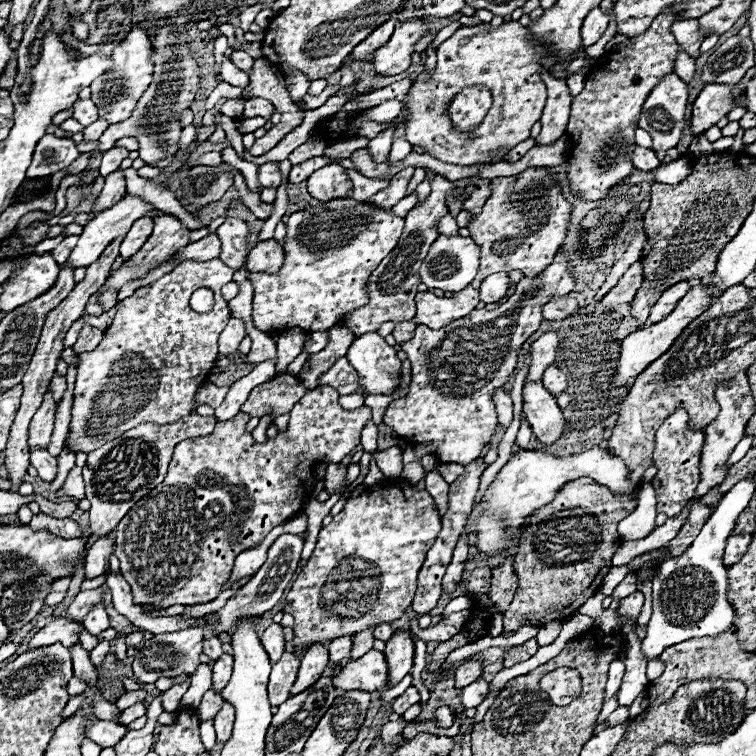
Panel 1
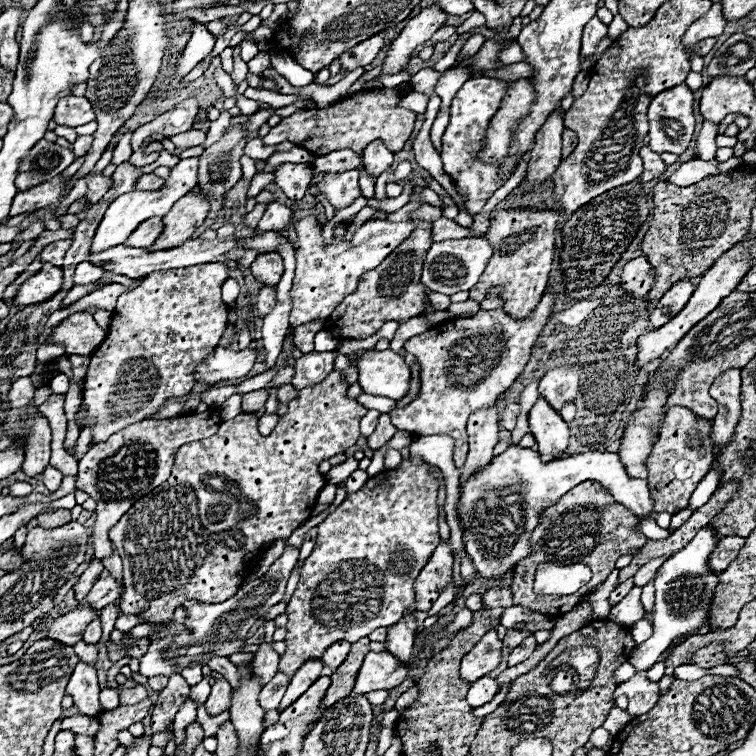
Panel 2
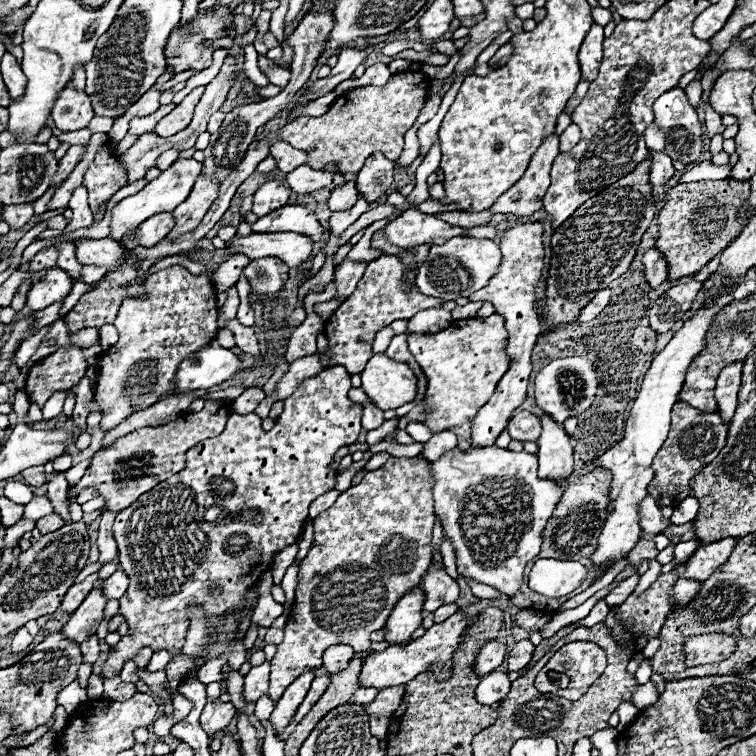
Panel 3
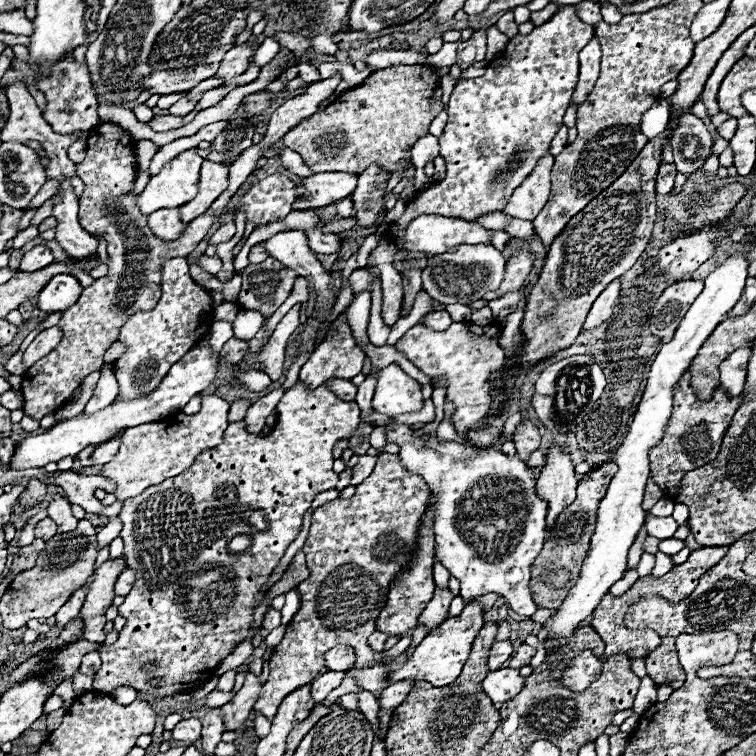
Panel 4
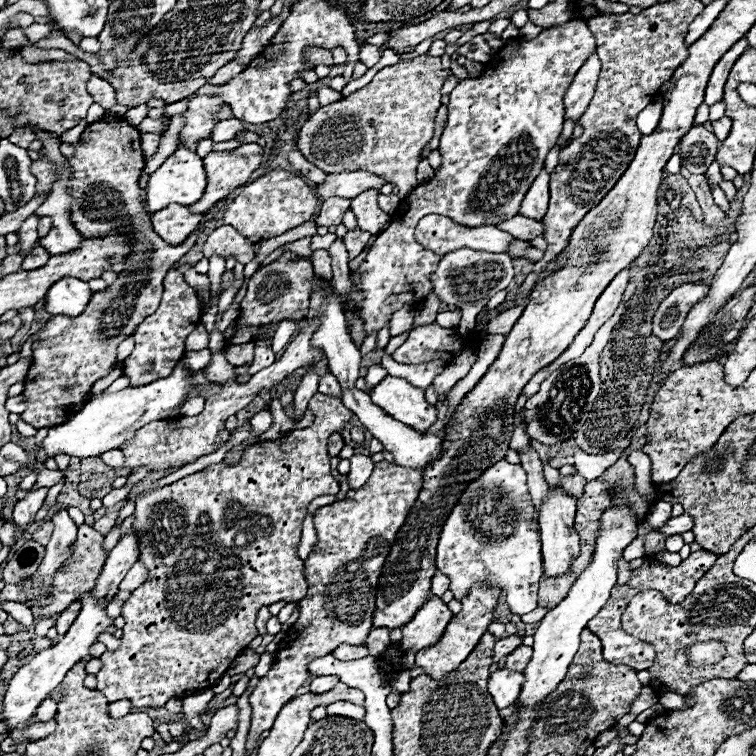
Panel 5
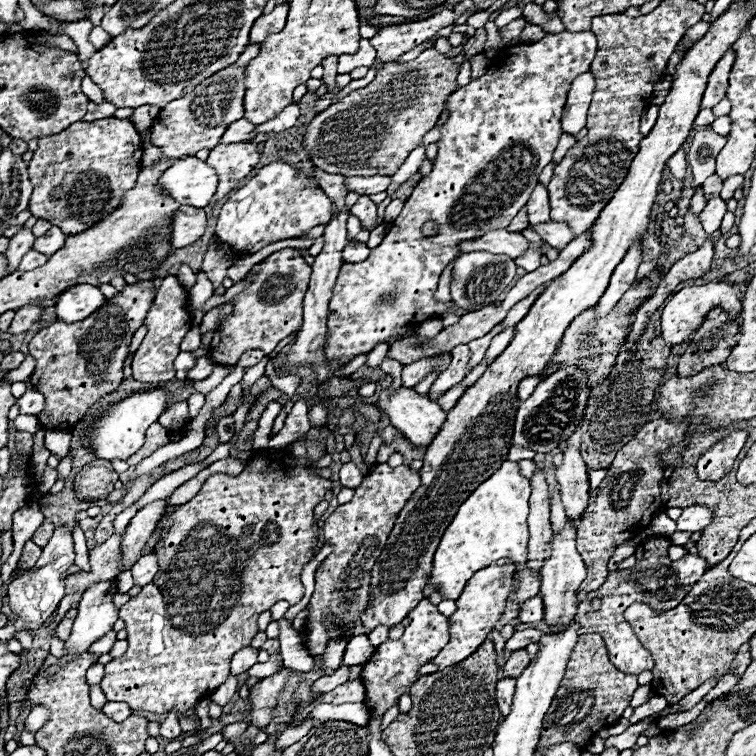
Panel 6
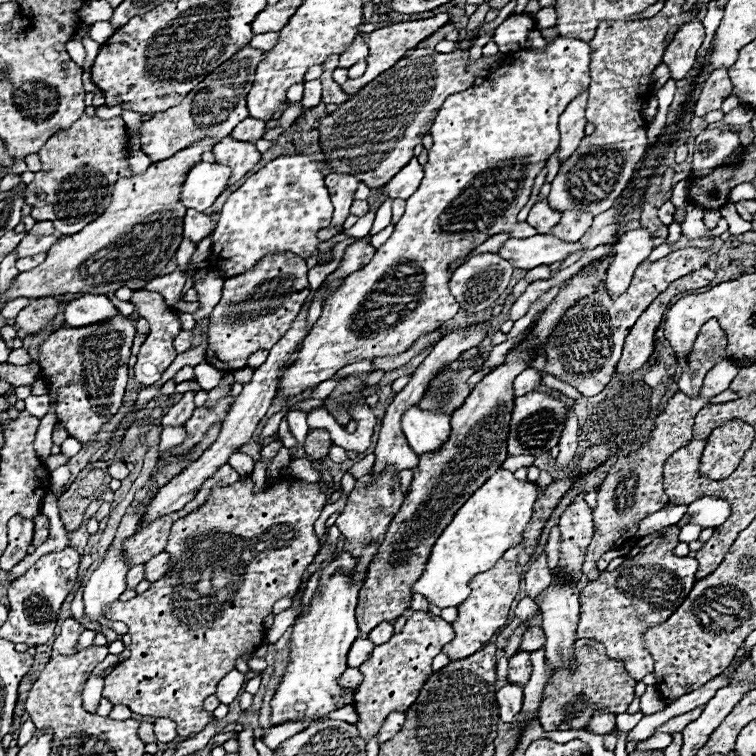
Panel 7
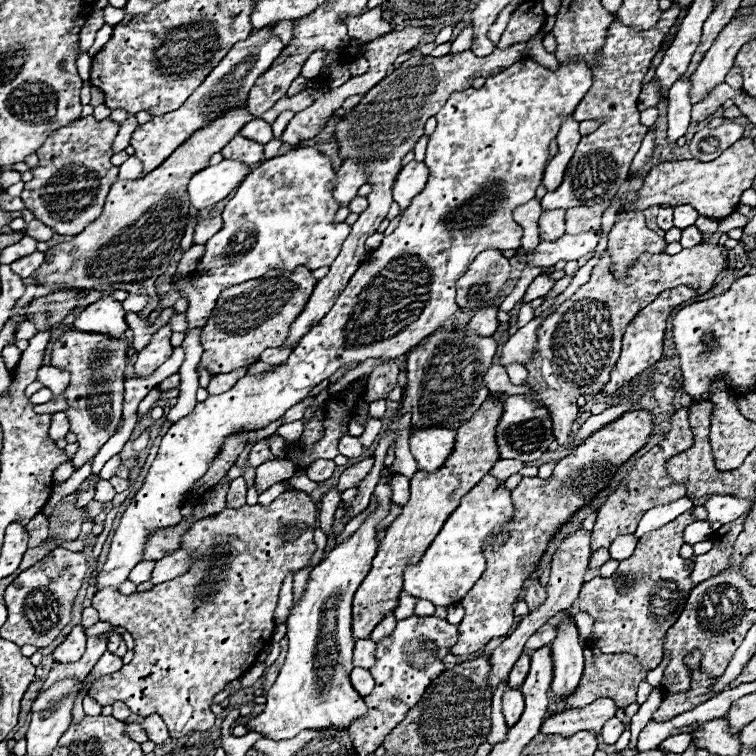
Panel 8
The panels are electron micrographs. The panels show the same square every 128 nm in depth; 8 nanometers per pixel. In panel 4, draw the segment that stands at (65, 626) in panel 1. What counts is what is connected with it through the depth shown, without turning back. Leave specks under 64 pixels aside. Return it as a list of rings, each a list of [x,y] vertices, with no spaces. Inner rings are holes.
[[[122,558],[116,560],[108,560],[104,562],[100,568],[96,568],[96,576],[94,582],[88,588],[86,594],[86,602],[80,610],[80,620],[82,620],[82,632],[84,632],[84,640],[92,640],[92,642],[104,642],[104,612],[112,606],[114,600],[114,588],[112,584],[116,584],[116,576],[124,570],[124,562]]]

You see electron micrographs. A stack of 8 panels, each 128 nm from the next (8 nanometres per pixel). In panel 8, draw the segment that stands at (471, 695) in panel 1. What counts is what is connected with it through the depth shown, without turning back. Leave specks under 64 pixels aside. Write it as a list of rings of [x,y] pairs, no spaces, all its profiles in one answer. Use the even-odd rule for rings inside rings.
[[[516,688],[506,690],[504,696],[502,696],[502,712],[504,712],[506,724],[508,726],[516,724],[516,720],[522,716],[522,710],[524,710],[524,696],[522,696],[522,692],[516,690]]]

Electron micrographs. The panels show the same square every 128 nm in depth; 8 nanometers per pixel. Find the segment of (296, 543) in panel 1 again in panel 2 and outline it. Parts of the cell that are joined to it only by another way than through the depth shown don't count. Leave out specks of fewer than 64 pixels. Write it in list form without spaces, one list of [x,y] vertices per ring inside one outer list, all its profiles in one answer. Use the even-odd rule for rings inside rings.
[[[286,544],[282,556],[268,568],[268,572],[262,578],[252,580],[250,584],[242,586],[232,598],[228,598],[220,604],[204,604],[204,602],[188,600],[184,604],[184,608],[188,610],[184,630],[178,636],[164,636],[164,638],[150,640],[148,652],[140,658],[140,670],[138,672],[146,678],[182,674],[188,680],[190,686],[198,684],[200,672],[196,672],[196,666],[202,668],[204,664],[208,664],[208,660],[212,656],[230,656],[230,654],[240,652],[240,648],[244,644],[234,644],[234,640],[246,638],[250,626],[258,618],[262,618],[274,604],[278,604],[282,600],[286,580],[288,580],[292,568],[298,562],[298,556],[300,556],[300,550]]]

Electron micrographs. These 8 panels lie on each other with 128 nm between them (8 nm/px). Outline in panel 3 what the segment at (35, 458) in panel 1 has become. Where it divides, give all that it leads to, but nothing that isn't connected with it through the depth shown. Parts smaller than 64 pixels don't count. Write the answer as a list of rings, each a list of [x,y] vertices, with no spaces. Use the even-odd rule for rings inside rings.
[[[56,472],[52,476],[52,480],[46,482],[48,486],[48,498],[52,500],[54,504],[54,512],[60,514],[64,518],[64,522],[72,522],[70,520],[70,514],[68,514],[68,502],[66,502],[66,490],[68,490],[68,484],[66,484],[66,478],[64,478],[64,472]]]

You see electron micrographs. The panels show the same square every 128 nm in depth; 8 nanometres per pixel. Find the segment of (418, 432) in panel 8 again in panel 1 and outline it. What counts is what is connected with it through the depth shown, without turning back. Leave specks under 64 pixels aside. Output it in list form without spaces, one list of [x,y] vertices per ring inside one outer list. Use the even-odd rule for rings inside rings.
[[[366,332],[358,338],[354,338],[354,342],[348,348],[346,358],[352,364],[352,368],[356,368],[360,372],[360,384],[364,384],[362,390],[368,390],[370,394],[392,394],[400,382],[400,364],[402,362],[396,358],[396,350],[392,346],[388,346],[386,340],[378,332]]]

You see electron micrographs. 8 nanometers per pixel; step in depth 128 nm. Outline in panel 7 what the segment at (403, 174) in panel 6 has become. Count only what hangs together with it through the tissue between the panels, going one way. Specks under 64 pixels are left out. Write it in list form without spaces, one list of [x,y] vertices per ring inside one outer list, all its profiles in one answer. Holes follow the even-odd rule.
[[[376,200],[374,204],[374,208],[369,211],[365,216],[358,219],[358,224],[352,228],[352,230],[346,230],[346,234],[348,236],[352,236],[352,238],[364,238],[368,232],[370,232],[370,228],[372,228],[376,210],[380,206],[381,202]]]

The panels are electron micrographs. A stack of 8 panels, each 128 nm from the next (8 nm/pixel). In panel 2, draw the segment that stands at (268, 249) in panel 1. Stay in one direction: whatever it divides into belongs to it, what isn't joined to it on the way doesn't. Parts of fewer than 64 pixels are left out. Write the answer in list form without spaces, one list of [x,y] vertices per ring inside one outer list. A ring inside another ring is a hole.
[[[266,252],[258,254],[256,260],[250,264],[250,270],[254,278],[262,284],[278,284],[282,278],[284,266],[282,266],[282,256],[278,252]]]

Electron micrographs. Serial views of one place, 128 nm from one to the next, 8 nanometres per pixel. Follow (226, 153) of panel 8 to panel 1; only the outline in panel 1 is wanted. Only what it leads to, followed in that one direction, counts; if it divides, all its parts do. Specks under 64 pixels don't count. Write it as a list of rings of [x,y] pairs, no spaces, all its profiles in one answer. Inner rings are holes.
[[[158,216],[158,218],[154,218],[154,232],[150,234],[150,238],[144,242],[144,246],[142,246],[132,258],[128,258],[118,270],[114,270],[114,272],[106,278],[106,282],[100,286],[98,292],[94,292],[94,294],[90,296],[90,300],[88,300],[88,304],[86,304],[86,314],[98,316],[98,314],[104,312],[104,310],[102,310],[102,304],[98,302],[100,292],[110,290],[110,288],[120,290],[122,286],[130,284],[132,280],[140,280],[140,278],[144,278],[150,270],[154,270],[154,268],[158,268],[160,264],[164,264],[166,260],[170,260],[180,248],[188,246],[188,242],[190,242],[190,240],[188,240],[188,232],[190,232],[190,230],[188,230],[186,226],[182,226],[182,222],[180,222],[176,216]]]

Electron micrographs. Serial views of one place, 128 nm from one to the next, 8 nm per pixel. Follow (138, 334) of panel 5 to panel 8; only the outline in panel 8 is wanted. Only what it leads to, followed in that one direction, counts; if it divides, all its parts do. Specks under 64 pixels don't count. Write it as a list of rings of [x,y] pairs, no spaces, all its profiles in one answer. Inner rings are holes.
[[[128,294],[128,298],[122,302],[122,308],[124,308],[126,312],[140,312],[140,310],[146,308],[148,302],[150,302],[150,296],[146,296],[146,294],[140,294],[140,296]],[[164,324],[152,336],[152,340],[138,352],[138,360],[134,364],[136,378],[148,378],[160,364],[164,364],[164,360],[168,360],[168,356],[172,356],[174,348],[170,346],[170,336],[172,328],[170,324]]]

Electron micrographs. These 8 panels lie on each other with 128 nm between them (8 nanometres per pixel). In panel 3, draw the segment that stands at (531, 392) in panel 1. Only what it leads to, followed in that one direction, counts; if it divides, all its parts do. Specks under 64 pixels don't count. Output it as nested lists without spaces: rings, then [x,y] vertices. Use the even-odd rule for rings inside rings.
[[[542,414],[540,426],[542,434],[538,438],[538,474],[550,476],[552,480],[564,480],[564,476],[568,476],[568,472],[574,468],[570,436],[548,414]]]

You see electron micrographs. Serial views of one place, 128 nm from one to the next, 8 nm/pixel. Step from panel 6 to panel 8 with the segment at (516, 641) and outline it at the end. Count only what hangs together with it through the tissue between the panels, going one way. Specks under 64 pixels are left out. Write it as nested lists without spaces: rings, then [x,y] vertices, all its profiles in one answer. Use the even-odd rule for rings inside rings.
[[[544,624],[542,628],[536,630],[534,636],[528,638],[528,642],[526,642],[526,650],[528,650],[528,652],[534,652],[534,650],[538,650],[538,648],[550,644],[554,638],[556,638],[556,630],[554,630],[554,626],[552,626],[552,624]]]

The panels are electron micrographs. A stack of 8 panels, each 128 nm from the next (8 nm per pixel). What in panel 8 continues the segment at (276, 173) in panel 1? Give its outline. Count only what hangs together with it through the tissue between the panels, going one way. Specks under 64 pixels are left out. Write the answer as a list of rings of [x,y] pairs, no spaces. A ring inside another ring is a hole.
[[[416,160],[408,162],[400,170],[400,174],[394,182],[394,202],[398,202],[400,208],[404,210],[410,204],[412,196],[422,192],[426,178],[428,178],[428,168],[424,162],[416,162]]]

